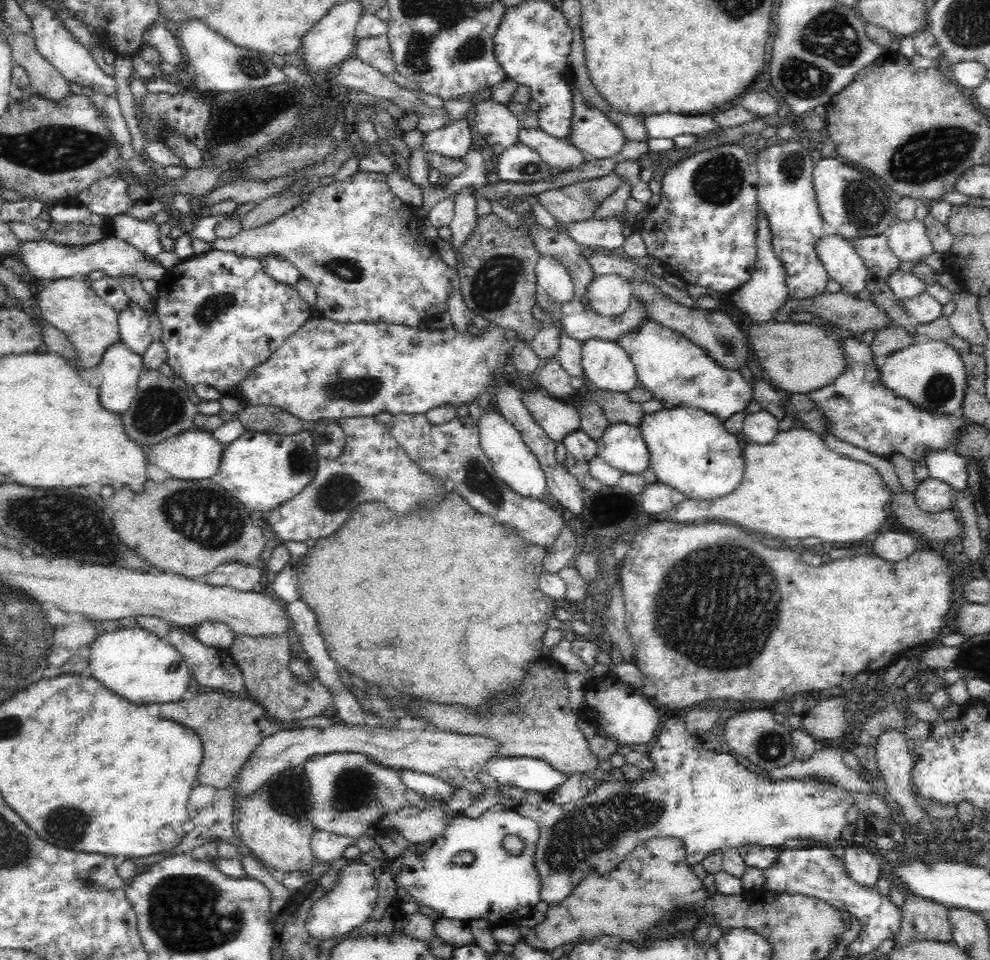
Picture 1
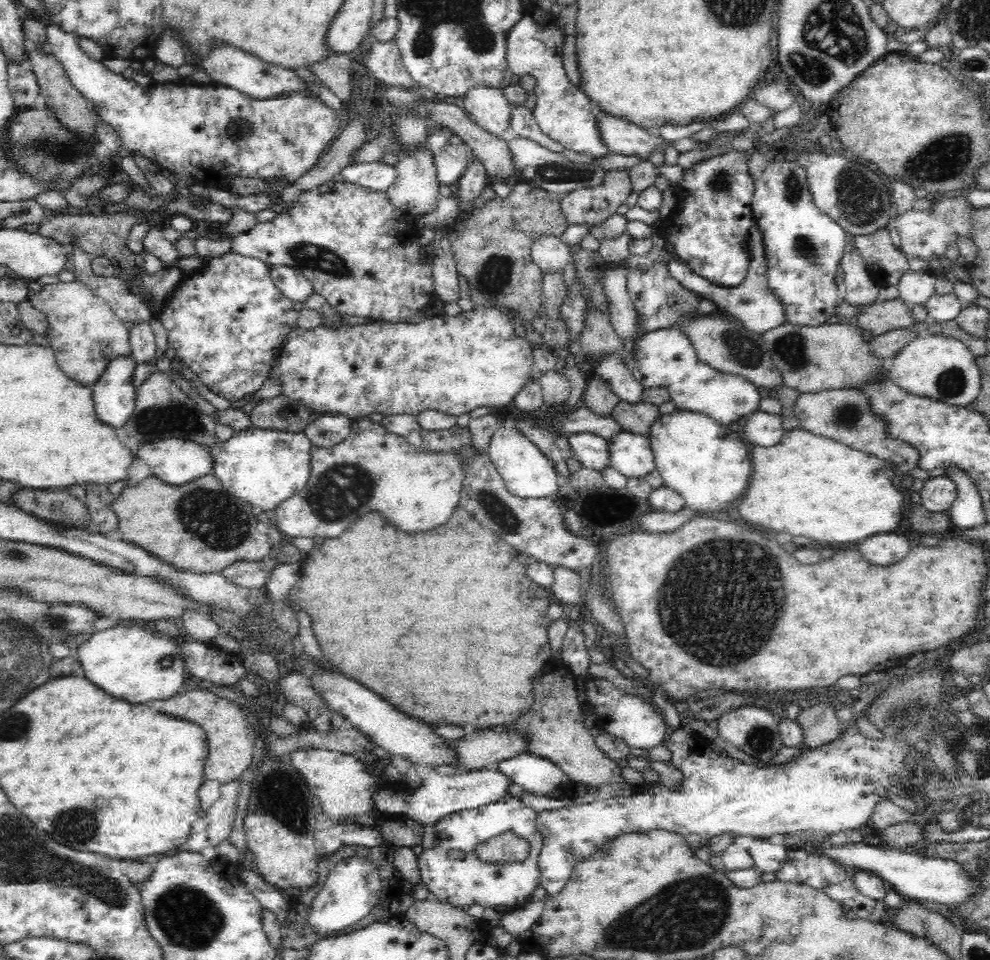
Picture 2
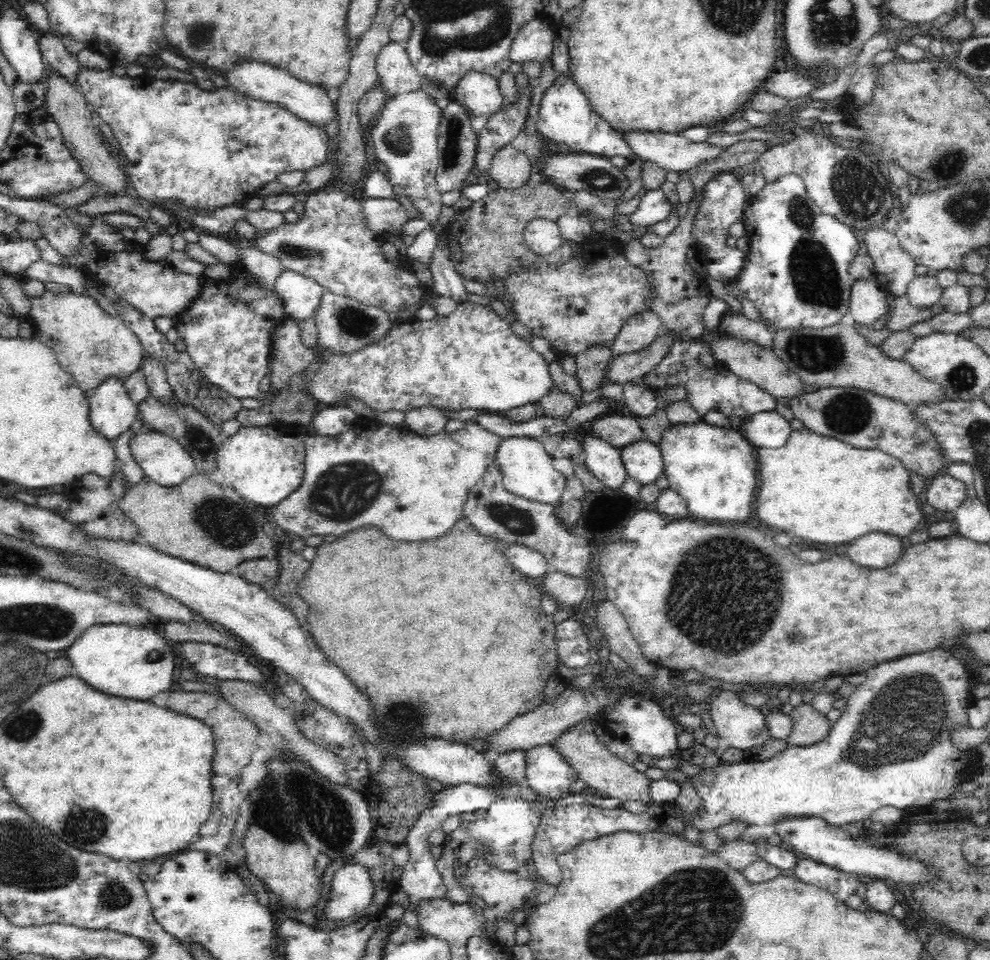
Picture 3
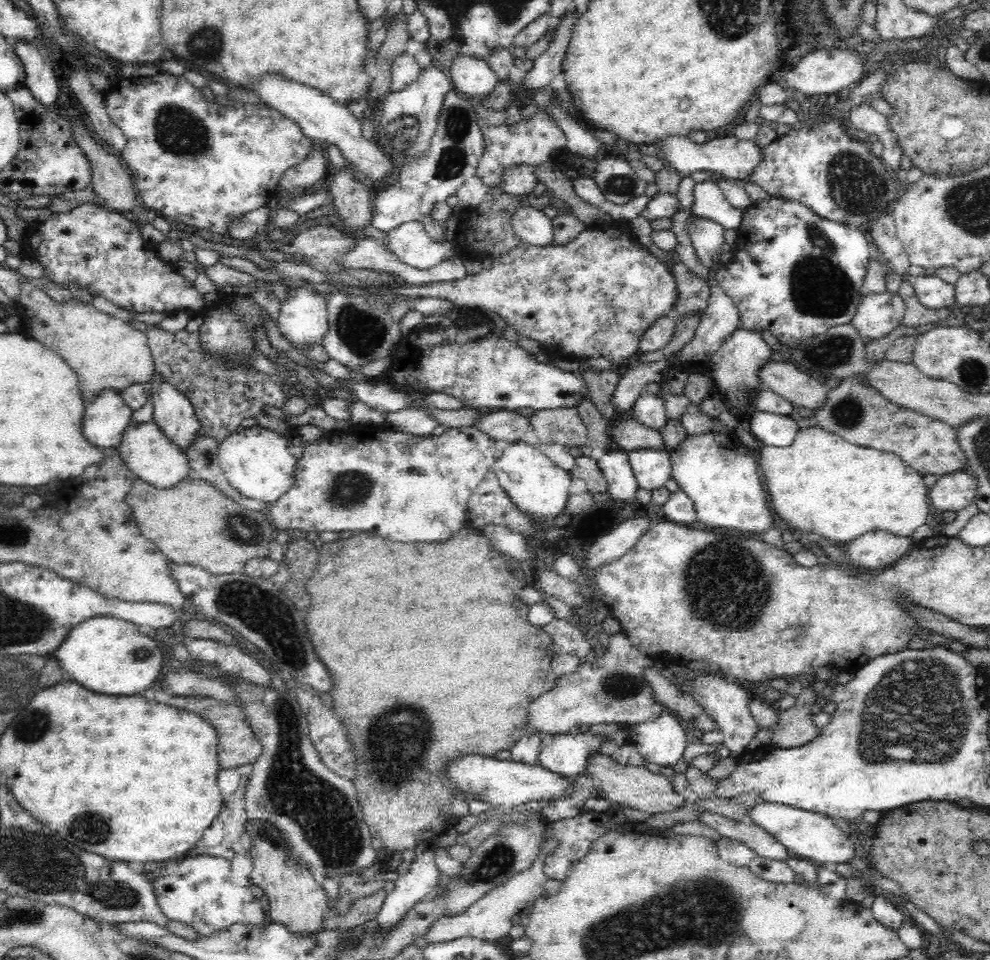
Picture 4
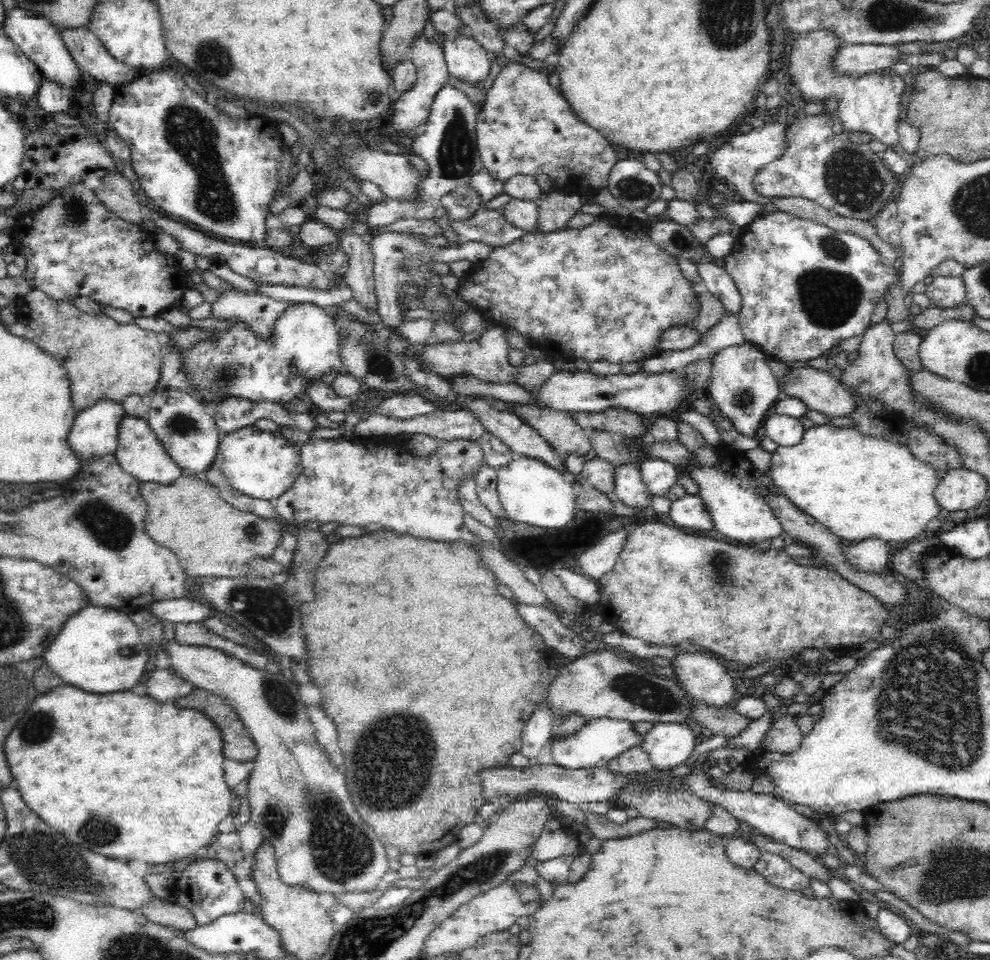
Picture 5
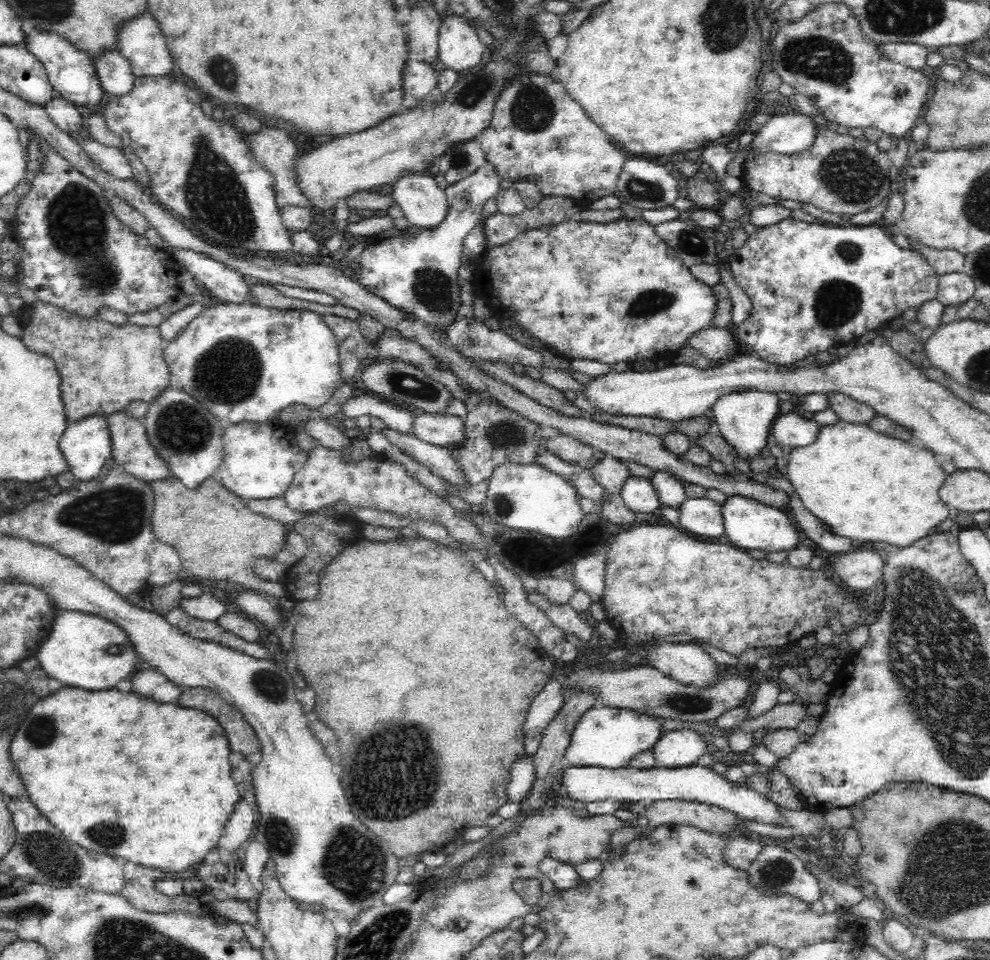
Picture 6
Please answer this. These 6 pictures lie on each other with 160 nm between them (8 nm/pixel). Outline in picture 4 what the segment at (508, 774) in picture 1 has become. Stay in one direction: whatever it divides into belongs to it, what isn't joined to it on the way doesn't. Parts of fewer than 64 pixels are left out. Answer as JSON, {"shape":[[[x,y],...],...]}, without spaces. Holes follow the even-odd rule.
{"shape":[[[566,733],[546,735],[538,746],[537,764],[550,772],[573,781],[577,776],[585,773],[592,752],[600,752],[602,740],[592,738],[590,734],[570,736]]]}

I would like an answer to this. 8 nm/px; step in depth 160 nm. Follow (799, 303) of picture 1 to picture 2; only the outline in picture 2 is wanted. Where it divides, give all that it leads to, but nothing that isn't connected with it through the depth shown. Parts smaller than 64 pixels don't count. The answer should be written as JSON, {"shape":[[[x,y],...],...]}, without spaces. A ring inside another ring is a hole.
{"shape":[[[900,299],[885,300],[872,304],[858,304],[857,307],[838,304],[834,312],[839,319],[851,319],[859,330],[878,336],[894,329],[911,328],[915,320],[910,315],[910,308]]]}

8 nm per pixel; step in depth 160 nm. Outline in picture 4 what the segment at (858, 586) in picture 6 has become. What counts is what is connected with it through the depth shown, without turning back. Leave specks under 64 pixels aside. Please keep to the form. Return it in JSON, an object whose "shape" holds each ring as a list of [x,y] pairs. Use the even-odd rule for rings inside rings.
{"shape":[[[868,532],[844,548],[848,561],[854,567],[878,572],[882,568],[890,568],[911,550],[913,544],[910,537],[896,537],[890,532]]]}

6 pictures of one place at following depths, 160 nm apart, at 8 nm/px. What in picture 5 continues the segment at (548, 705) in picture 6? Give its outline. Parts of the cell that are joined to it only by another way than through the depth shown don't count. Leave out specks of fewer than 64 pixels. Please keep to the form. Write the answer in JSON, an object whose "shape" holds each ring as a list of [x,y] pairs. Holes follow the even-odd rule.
{"shape":[[[540,704],[526,721],[521,732],[520,751],[530,762],[535,762],[544,744],[551,740],[552,720],[554,720],[554,713],[548,709],[548,705]]]}

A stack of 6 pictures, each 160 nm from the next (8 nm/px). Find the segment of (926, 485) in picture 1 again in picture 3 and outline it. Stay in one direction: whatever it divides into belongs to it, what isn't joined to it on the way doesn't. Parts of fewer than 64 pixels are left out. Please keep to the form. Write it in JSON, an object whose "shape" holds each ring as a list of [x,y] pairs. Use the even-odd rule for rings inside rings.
{"shape":[[[942,474],[934,477],[925,491],[925,508],[929,511],[953,512],[966,498],[965,484]]]}

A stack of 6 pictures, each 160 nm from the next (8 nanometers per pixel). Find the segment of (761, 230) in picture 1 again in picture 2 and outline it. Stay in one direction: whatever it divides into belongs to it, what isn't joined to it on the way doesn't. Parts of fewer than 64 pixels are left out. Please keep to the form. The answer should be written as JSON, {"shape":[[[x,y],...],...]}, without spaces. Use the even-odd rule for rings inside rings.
{"shape":[[[756,224],[749,231],[747,246],[749,247],[751,261],[746,279],[737,287],[724,288],[711,284],[704,278],[694,274],[688,265],[676,257],[666,260],[666,269],[668,269],[668,273],[684,289],[696,294],[696,297],[701,302],[714,303],[722,314],[728,314],[728,316],[740,320],[744,328],[750,329],[750,332],[760,335],[762,332],[772,330],[786,323],[787,320],[785,319],[786,313],[783,310],[783,304],[779,302],[779,298],[775,295],[775,292],[767,286],[767,258],[765,257],[762,233]]]}

